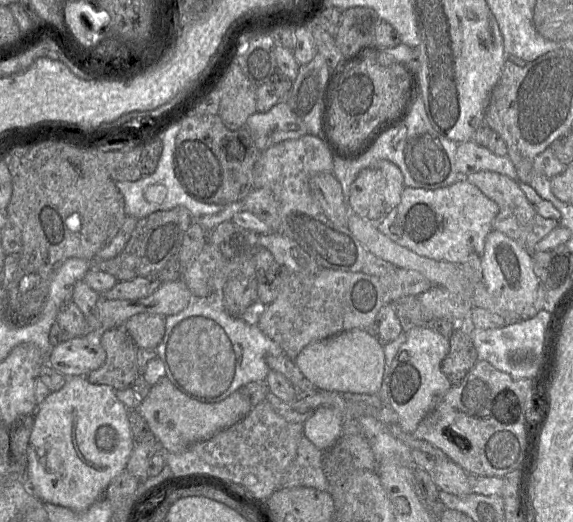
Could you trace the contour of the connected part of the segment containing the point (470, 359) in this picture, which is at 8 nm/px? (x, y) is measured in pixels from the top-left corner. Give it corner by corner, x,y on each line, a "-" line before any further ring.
459,324
452,330
449,342
449,352
441,362
441,370
451,384
456,385
476,364
478,355
472,339

